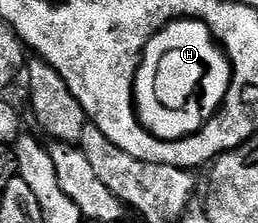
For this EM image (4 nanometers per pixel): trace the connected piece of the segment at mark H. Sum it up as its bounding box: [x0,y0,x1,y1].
[135,19,231,139]

